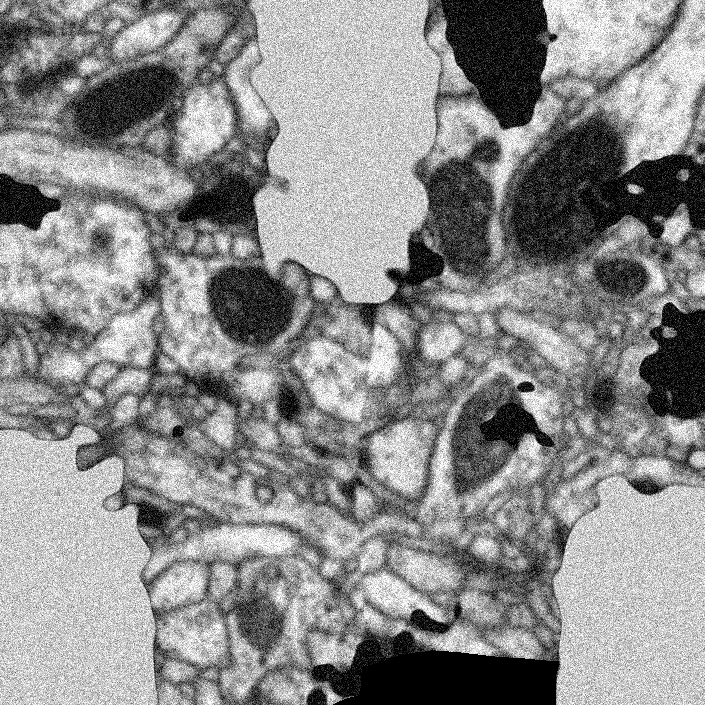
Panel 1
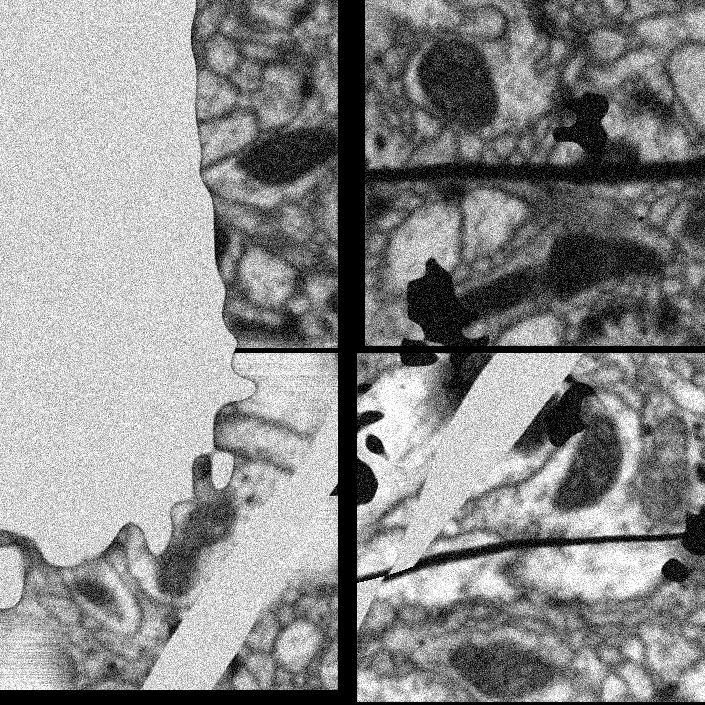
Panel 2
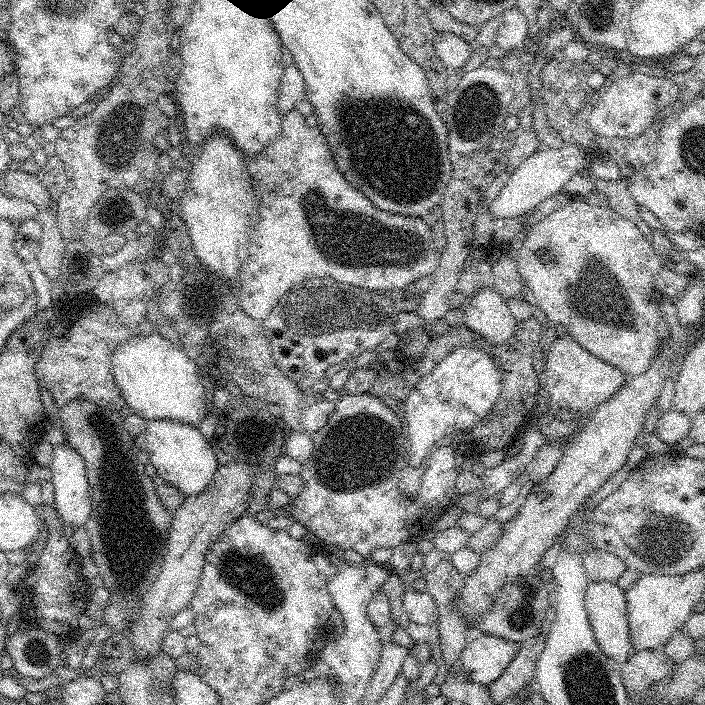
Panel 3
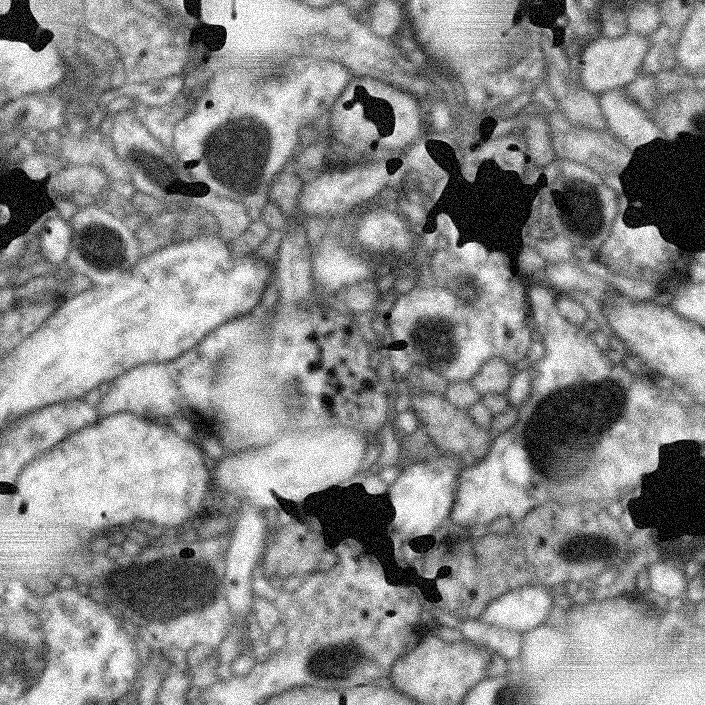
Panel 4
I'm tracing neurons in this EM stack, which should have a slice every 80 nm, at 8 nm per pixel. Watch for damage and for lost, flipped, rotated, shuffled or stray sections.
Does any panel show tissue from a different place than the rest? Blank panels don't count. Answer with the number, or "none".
none

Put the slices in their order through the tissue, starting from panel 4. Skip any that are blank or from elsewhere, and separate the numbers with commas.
4, 2, 3, 1

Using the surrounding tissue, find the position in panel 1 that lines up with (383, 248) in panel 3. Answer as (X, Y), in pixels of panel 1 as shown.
(458, 231)

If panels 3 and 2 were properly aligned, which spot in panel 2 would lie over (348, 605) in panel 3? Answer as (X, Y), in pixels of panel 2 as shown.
(613, 78)

